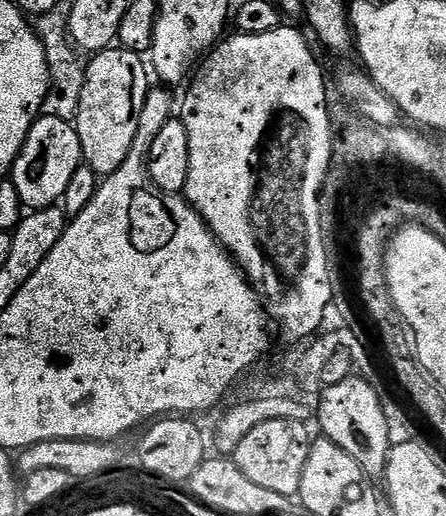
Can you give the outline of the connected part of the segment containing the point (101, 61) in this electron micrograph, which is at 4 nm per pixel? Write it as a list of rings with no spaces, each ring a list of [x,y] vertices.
[[[111,46],[103,52],[93,53],[85,65],[86,81],[80,94],[76,127],[85,167],[100,178],[113,177],[124,158],[128,158],[132,138],[136,138],[140,110],[148,91],[146,72],[141,68],[142,59],[132,50]]]

